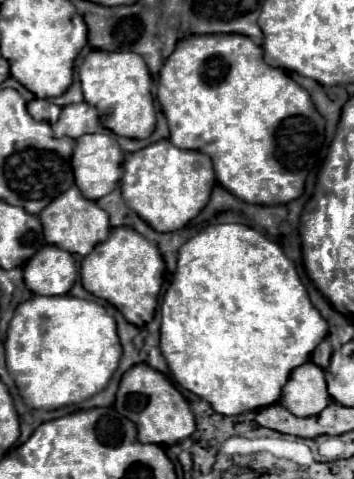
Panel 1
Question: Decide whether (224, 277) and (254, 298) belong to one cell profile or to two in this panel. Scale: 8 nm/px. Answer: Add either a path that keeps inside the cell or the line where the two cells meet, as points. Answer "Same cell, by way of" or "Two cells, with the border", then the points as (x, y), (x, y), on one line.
Same cell, by way of (240, 290)

